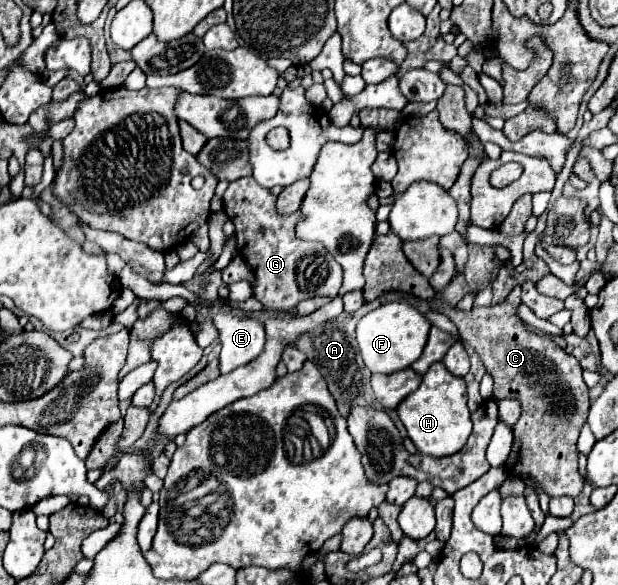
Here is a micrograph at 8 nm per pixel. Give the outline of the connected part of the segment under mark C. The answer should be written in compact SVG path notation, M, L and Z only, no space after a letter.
M515 286L501 304L489 308L477 306L469 312L459 312L443 304L441 300L435 300L433 306L445 312L453 320L453 324L459 328L459 336L479 354L487 374L495 382L495 390L493 390L495 398L499 400L499 394L505 394L507 398L515 398L521 402L521 418L513 426L513 448L503 464L507 476L533 478L549 498L553 496L575 498L585 486L585 480L577 472L577 438L589 412L589 388L583 382L583 368L575 356L567 354L553 340L537 336L533 330L527 330L521 324L521 320L515 316L515 308L521 302L519 296L521 296L521 286Z

